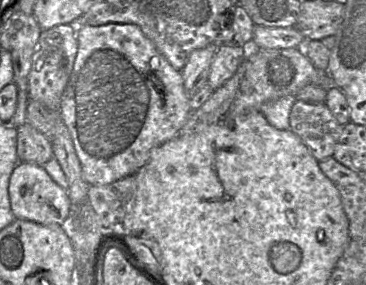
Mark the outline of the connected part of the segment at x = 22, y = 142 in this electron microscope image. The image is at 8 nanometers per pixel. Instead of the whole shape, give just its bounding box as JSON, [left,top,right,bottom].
[17,122,53,165]

